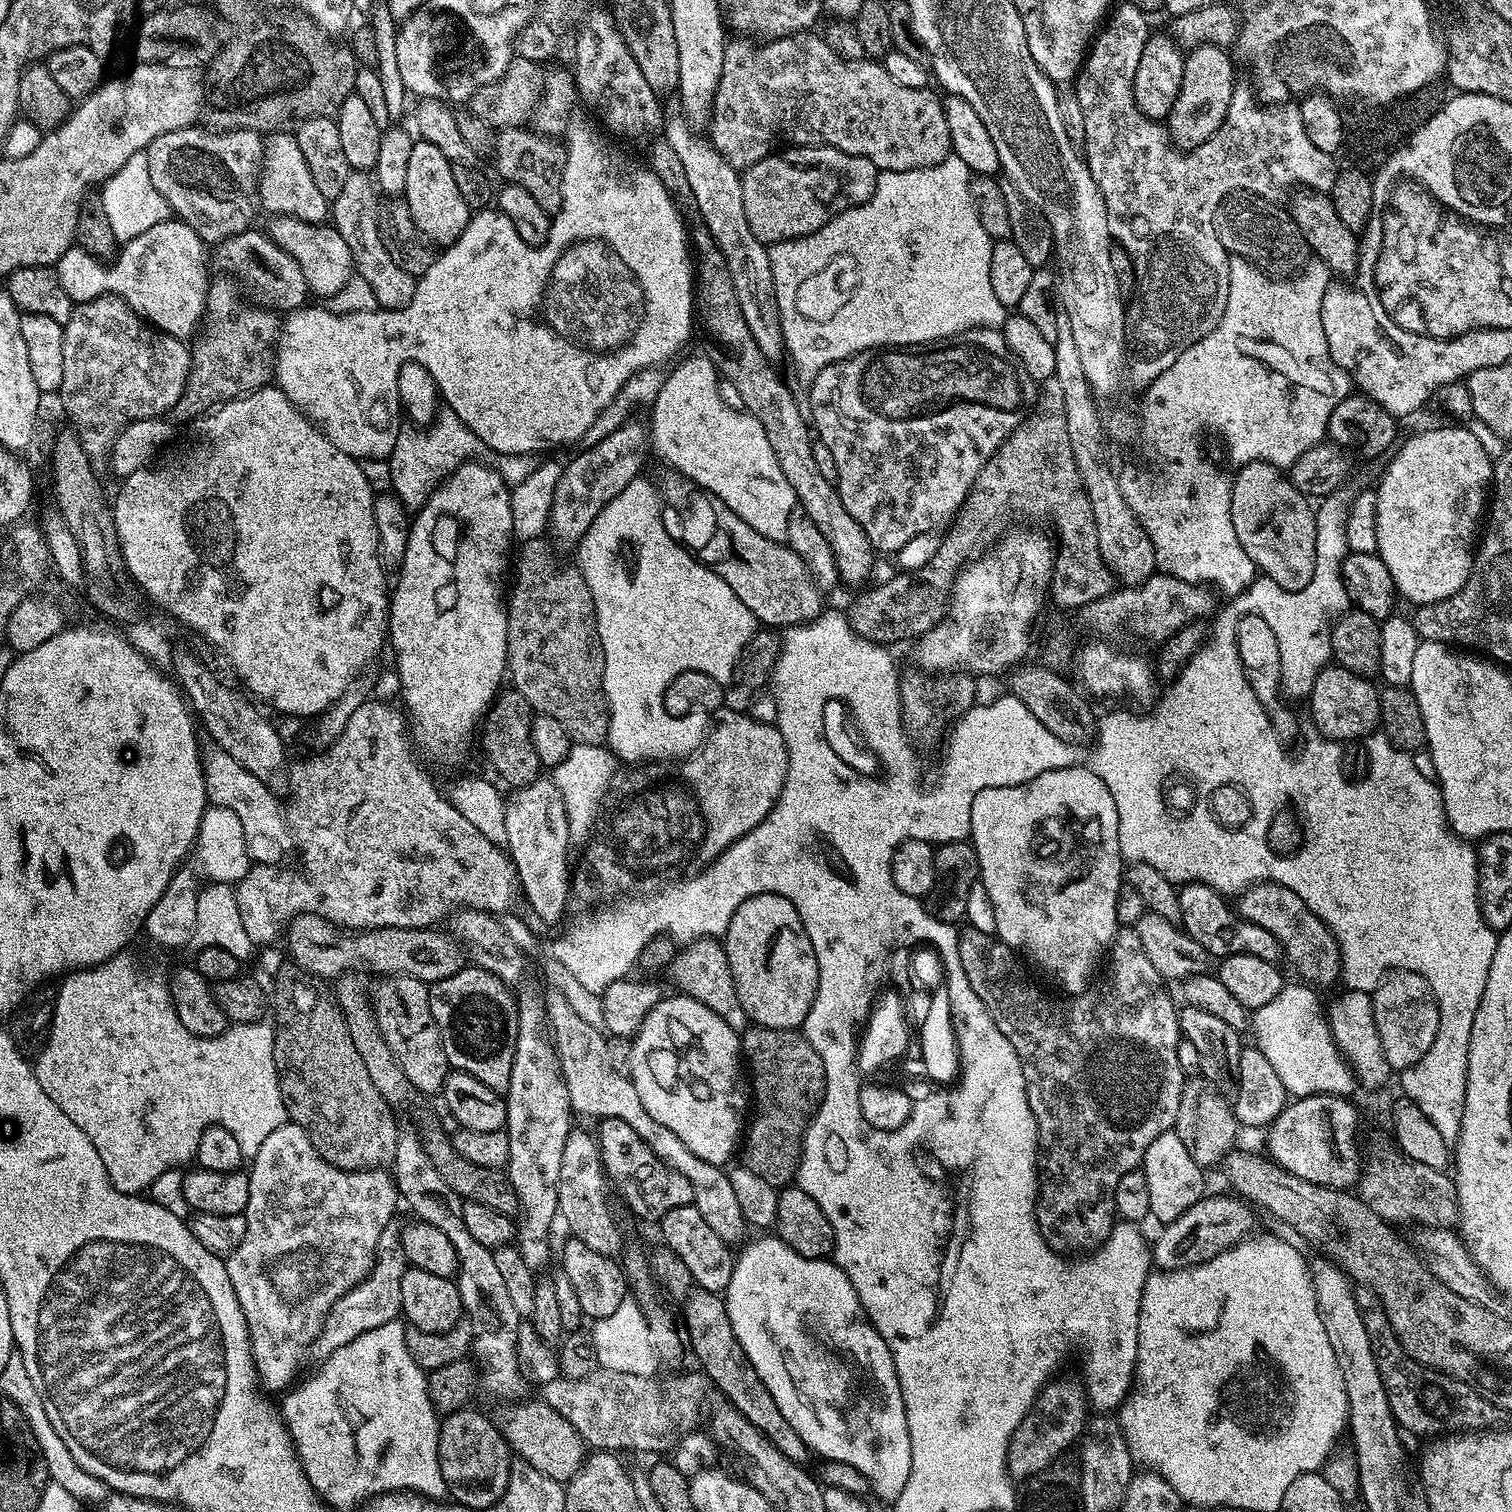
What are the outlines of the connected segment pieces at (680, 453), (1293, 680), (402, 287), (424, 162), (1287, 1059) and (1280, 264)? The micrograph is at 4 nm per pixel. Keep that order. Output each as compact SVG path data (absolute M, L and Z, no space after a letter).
M703 354L686 357L668 377L665 375L661 379L657 398L650 405L651 411L660 412L660 428L653 427L650 432L651 451L655 455L657 452L673 468L673 473L717 496L734 514L738 514L738 518L742 518L742 522L746 522L746 526L754 526L758 534L771 540L787 541L790 514L798 504L794 490L778 467L778 458L774 458L774 449L766 439L762 422L749 412L724 408L716 380L718 376L710 358Z
M1261 575L1245 591L1233 597L1220 612L1224 618L1230 618L1229 628L1235 632L1238 622L1246 615L1256 614L1264 618L1276 635L1280 652L1281 687L1288 693L1307 697L1313 688L1314 678L1321 669L1327 667L1331 659L1331 639L1326 625L1335 614L1345 611L1343 606L1320 606L1320 612L1306 612L1304 602L1300 600L1304 590L1290 591L1281 588L1274 580Z
M349 171L342 186L342 194L338 194L338 198L331 201L330 214L336 232L342 234L342 238L346 238L346 246L350 246L359 279L361 276L368 283L369 290L376 295L375 303L379 307L395 310L404 308L410 302L410 298L414 298L417 277L400 268L391 247L386 243L382 231L382 208L380 212L379 206L376 205L376 196L378 197L377 185L367 171Z
M417 139L410 150L410 166L406 166L406 186L402 197L417 229L434 238L440 246L453 244L466 230L470 209L458 194L458 182L454 182L452 163L430 142Z
M1302 982L1295 983L1285 983L1273 1000L1253 1013L1252 1035L1256 1038L1255 1045L1270 1060L1270 1066L1277 1071L1278 1078L1291 1097L1349 1097L1357 1088L1358 1081L1333 1040L1323 1003L1320 1004L1313 987Z
M1234 192L1220 202L1214 214L1214 226L1218 242L1228 252L1229 257L1237 256L1253 268L1259 268L1265 276L1295 277L1310 259L1308 243L1302 238L1302 230L1292 220L1288 210L1275 208L1271 199L1256 196L1253 192Z

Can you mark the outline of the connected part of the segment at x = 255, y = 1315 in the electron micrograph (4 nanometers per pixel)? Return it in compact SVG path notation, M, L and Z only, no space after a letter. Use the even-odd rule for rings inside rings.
M291 1122L278 1126L266 1138L266 1142L259 1147L256 1156L251 1157L250 1164L252 1164L252 1168L247 1169L250 1182L250 1202L242 1213L246 1218L246 1238L242 1238L240 1245L226 1257L226 1263L230 1274L230 1286L234 1286L238 1306L242 1310L248 1327L249 1351L252 1352L255 1379L259 1383L261 1380L270 1391L276 1392L279 1388L287 1389L293 1383L292 1375L295 1374L296 1367L300 1364L300 1356L302 1360L302 1350L307 1349L310 1342L314 1342L314 1338L320 1333L326 1314L334 1306L334 1302L338 1302L338 1298L342 1298L342 1294L346 1294L355 1284L364 1280L372 1268L378 1242L382 1238L382 1234L389 1231L391 1224L388 1223L391 1222L392 1215L396 1212L398 1193L393 1179L383 1171L344 1172L340 1168L330 1166L330 1162L323 1160L318 1154L318 1150L314 1150L306 1130L302 1130L302 1126Z

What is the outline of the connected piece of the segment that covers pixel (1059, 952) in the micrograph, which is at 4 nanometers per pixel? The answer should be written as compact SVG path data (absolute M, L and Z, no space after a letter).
M1086 766L1046 770L1038 774L1038 778L1030 778L1030 782L1022 782L1018 786L998 786L982 790L974 798L968 820L972 823L970 843L976 849L980 863L979 881L984 884L994 910L995 935L1007 948L1019 950L1021 953L1024 951L1048 975L1045 977L1058 988L1064 984L1091 985L1096 976L1095 972L1101 971L1100 959L1103 961L1109 955L1109 949L1118 931L1116 903L1118 902L1118 890L1122 887L1122 873L1126 867L1120 855L1120 843L1118 842L1118 812L1114 806L1114 798L1106 790L1102 780Z

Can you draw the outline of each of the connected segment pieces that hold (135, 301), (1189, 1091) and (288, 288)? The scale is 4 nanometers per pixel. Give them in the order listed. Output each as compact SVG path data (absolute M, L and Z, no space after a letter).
M165 218L156 224L148 224L145 229L145 232L143 229L134 239L123 241L122 247L115 253L116 261L109 268L104 265L106 263L101 257L93 255L85 248L73 246L66 250L66 254L62 254L60 263L55 265L54 271L60 277L62 286L66 294L70 294L72 301L93 300L109 294L118 296L140 315L141 320L151 324L153 328L168 332L172 336L188 338L188 335L199 326L200 319L206 316L206 309L210 304L210 252L207 252L209 249L205 240L179 218Z
M1192 1078L1185 1083L1174 1130L1178 1134L1178 1138L1182 1138L1187 1150L1190 1150L1190 1158L1194 1158L1194 1162L1198 1162L1200 1167L1205 1170L1211 1170L1215 1164L1223 1165L1229 1153L1237 1147L1236 1131L1238 1131L1238 1125L1236 1116L1232 1112L1229 1097L1223 1096L1211 1082L1203 1078Z
M249 230L229 240L221 240L214 252L215 259L216 256L220 259L221 266L228 271L225 273L240 275L245 281L250 280L258 291L265 292L272 299L270 304L273 309L295 310L305 307L307 300L304 299L309 299L310 293L308 283L302 282L303 272L298 272L298 262L269 235L264 233L263 236L256 231Z

